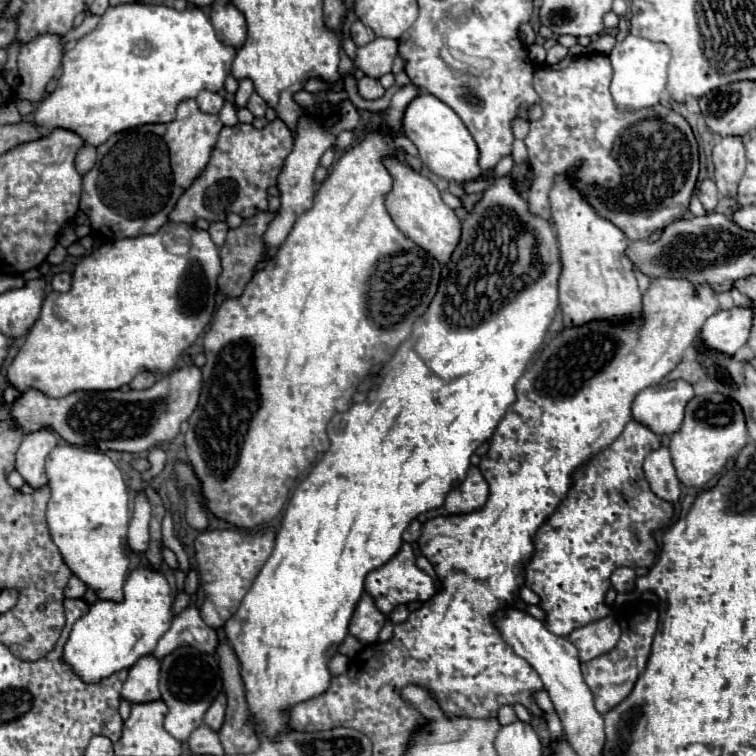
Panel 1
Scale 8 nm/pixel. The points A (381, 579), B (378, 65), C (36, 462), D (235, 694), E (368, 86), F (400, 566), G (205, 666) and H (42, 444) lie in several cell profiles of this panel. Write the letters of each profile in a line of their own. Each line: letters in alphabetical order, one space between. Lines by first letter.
A F
B
C H
D
E
G

